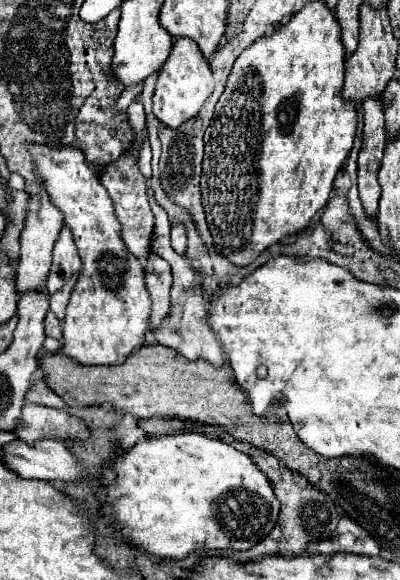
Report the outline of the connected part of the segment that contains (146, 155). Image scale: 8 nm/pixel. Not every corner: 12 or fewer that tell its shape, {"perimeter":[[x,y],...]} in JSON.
{"perimeter":[[148,134],[143,137],[140,168],[146,178],[151,177],[152,152]]}

